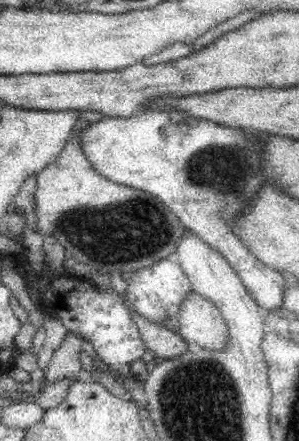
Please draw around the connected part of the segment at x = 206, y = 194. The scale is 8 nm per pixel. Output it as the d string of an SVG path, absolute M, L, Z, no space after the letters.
M149 108L131 118L103 118L79 131L79 137L97 172L159 199L185 229L199 235L229 261L263 311L281 307L283 275L264 265L233 231L237 218L247 212L263 184L268 183L263 168L265 139L259 132L186 116L177 109Z

